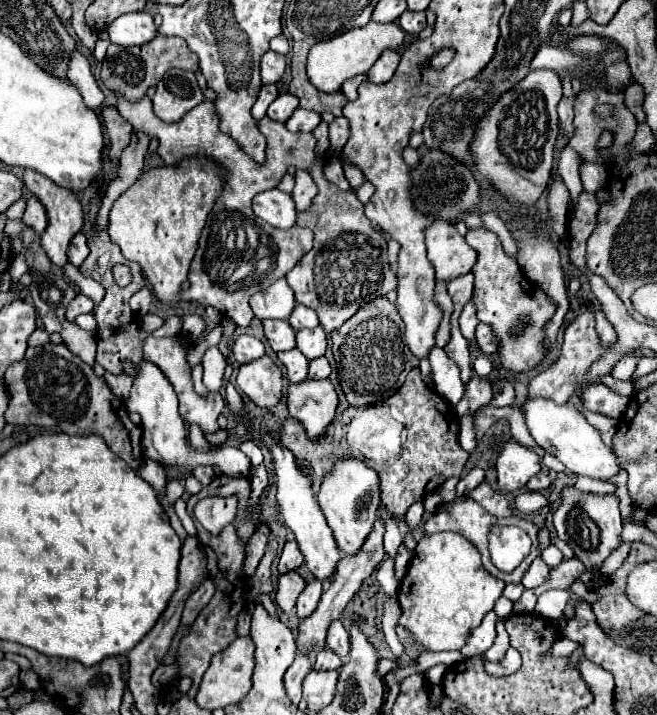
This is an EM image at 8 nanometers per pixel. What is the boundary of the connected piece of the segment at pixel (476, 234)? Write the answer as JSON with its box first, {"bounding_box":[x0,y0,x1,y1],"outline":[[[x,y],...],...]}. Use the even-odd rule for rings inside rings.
{"bounding_box":[465,229,557,373],"outline":[[[477,229],[469,231],[465,239],[477,251],[477,263],[473,267],[473,301],[477,305],[477,317],[481,323],[487,323],[491,327],[499,341],[501,367],[515,373],[529,373],[547,357],[547,349],[543,347],[543,329],[555,315],[557,303],[543,291],[531,289],[531,283],[523,277],[515,259],[505,255],[495,233]]]}

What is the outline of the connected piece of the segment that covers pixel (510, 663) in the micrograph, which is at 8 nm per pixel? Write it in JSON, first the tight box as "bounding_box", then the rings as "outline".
{"bounding_box":[485,647,521,677],"outline":[[[510,647],[505,653],[505,657],[503,657],[503,661],[501,663],[485,663],[487,665],[487,673],[491,673],[491,675],[497,675],[497,677],[501,677],[501,675],[511,675],[511,673],[515,673],[517,669],[519,669],[519,665],[521,665],[521,656],[519,652]]]}

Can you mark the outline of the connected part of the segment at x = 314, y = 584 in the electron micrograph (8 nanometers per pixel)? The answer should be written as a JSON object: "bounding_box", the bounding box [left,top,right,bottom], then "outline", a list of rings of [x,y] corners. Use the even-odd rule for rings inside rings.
{"bounding_box":[297,579,323,617],"outline":[[[317,579],[307,583],[307,587],[303,589],[303,593],[297,599],[297,615],[299,617],[309,617],[317,609],[321,593],[323,593],[323,587],[321,587],[321,583]]]}

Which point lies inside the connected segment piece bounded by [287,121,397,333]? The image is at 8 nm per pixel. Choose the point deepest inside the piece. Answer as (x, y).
(347, 267)

